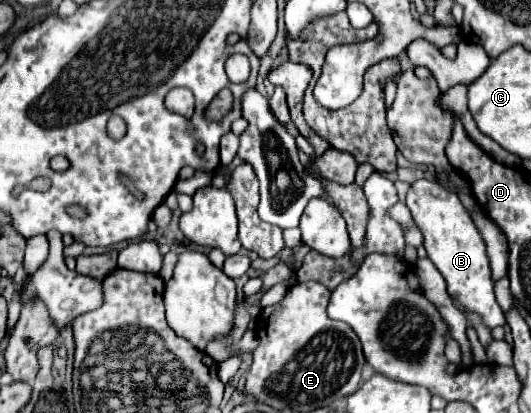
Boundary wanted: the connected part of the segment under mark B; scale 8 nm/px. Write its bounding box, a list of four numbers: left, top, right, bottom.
[406,178,506,328]

